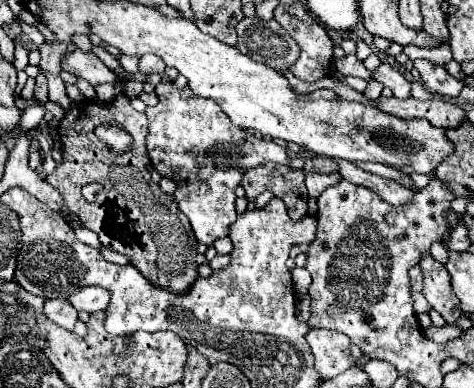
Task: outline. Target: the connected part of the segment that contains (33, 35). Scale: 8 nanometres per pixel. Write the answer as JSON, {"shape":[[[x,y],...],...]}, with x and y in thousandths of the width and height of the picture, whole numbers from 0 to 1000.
{"shape":[[[34,46],[34,54],[42,62],[42,72],[46,72],[46,88],[55,88],[55,93],[59,93],[59,103],[63,103],[76,124],[84,124],[93,111],[93,95],[84,88],[84,77],[80,77],[80,72],[72,72],[72,67],[51,62],[42,46]]]}

